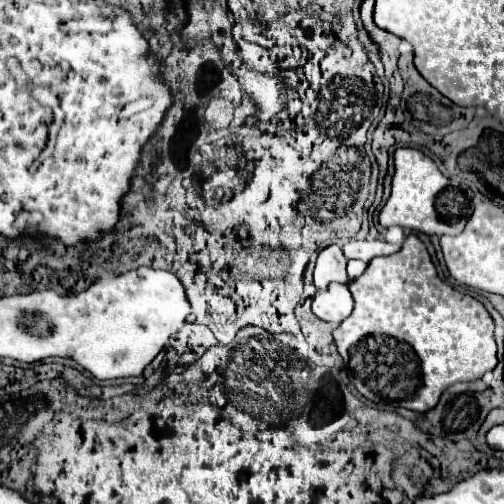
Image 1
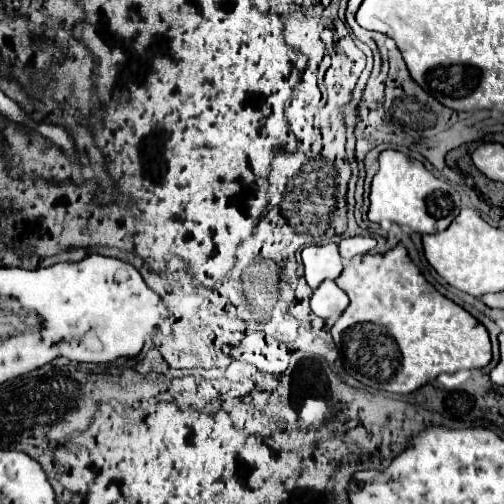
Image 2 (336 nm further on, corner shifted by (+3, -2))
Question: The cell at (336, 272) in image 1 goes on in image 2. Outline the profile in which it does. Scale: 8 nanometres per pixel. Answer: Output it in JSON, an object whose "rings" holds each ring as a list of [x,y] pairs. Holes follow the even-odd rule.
{"rings":[[[337,244],[327,246],[307,246],[303,250],[303,264],[305,264],[305,278],[307,284],[315,290],[323,280],[335,280],[341,270],[341,256]]]}

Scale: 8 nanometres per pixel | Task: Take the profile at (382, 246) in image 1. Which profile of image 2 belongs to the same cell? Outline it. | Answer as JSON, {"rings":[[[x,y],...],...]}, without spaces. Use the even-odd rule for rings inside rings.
{"rings":[[[353,236],[353,238],[343,238],[339,242],[339,252],[345,260],[351,260],[359,254],[367,254],[375,246],[377,246],[377,242],[371,236]]]}

